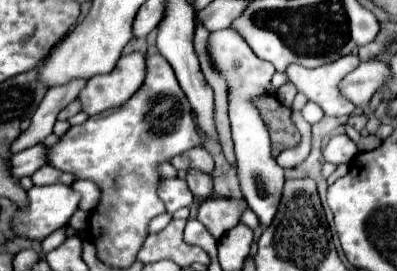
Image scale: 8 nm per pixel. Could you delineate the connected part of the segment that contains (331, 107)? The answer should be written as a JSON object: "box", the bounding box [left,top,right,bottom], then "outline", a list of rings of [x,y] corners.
{"box":[286,54,358,116],"outline":[[[348,54],[320,68],[302,68],[298,64],[292,64],[288,66],[286,74],[296,90],[302,92],[310,102],[316,102],[326,116],[348,116],[352,114],[354,104],[338,92],[338,82],[358,64],[358,56]]]}

